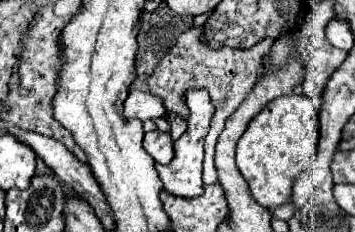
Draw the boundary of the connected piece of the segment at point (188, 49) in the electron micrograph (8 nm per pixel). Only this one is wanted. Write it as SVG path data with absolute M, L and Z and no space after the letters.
M191 28L189 32L183 32L177 42L171 46L169 54L161 58L157 68L153 70L149 78L149 92L159 96L163 100L163 106L167 112L173 112L181 118L187 118L185 110L185 98L183 94L189 88L205 88L211 96L211 102L215 106L215 116L211 118L211 130L205 136L205 160L203 160L203 184L217 184L217 172L213 170L213 156L215 156L215 144L223 130L225 120L237 110L237 106L245 100L253 84L257 82L257 76L263 70L263 56L271 50L273 40L263 40L257 46L249 50L235 50L235 48L219 48L211 50L205 44L201 44L201 32L203 28Z

